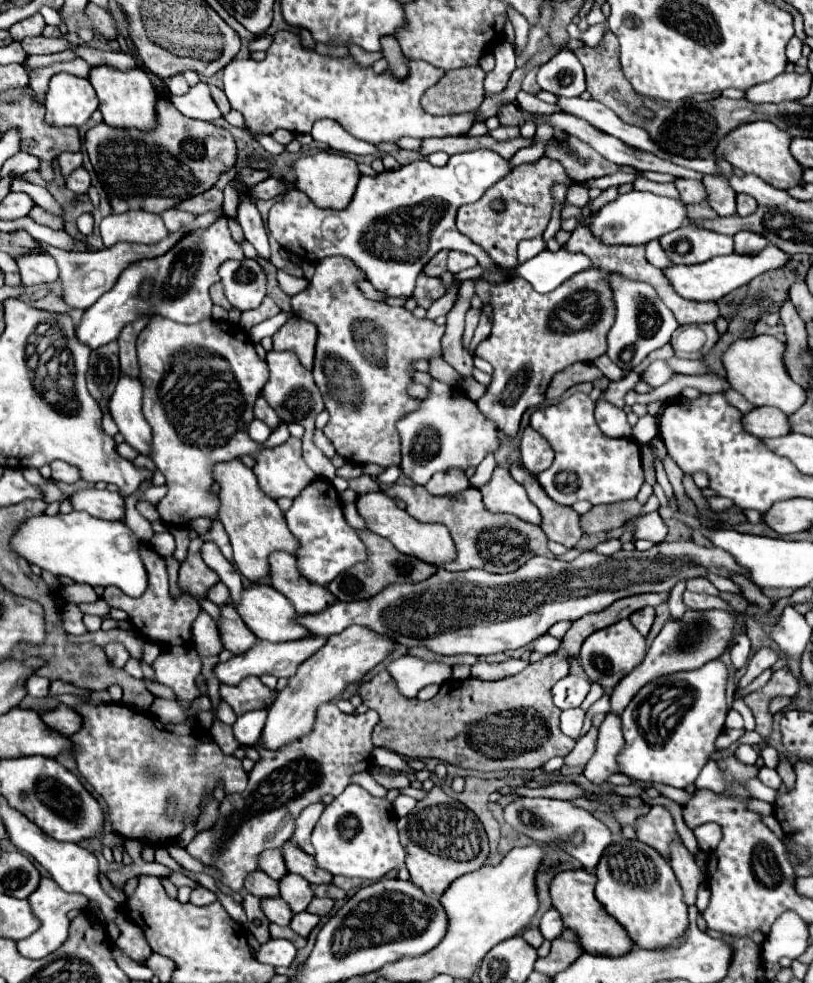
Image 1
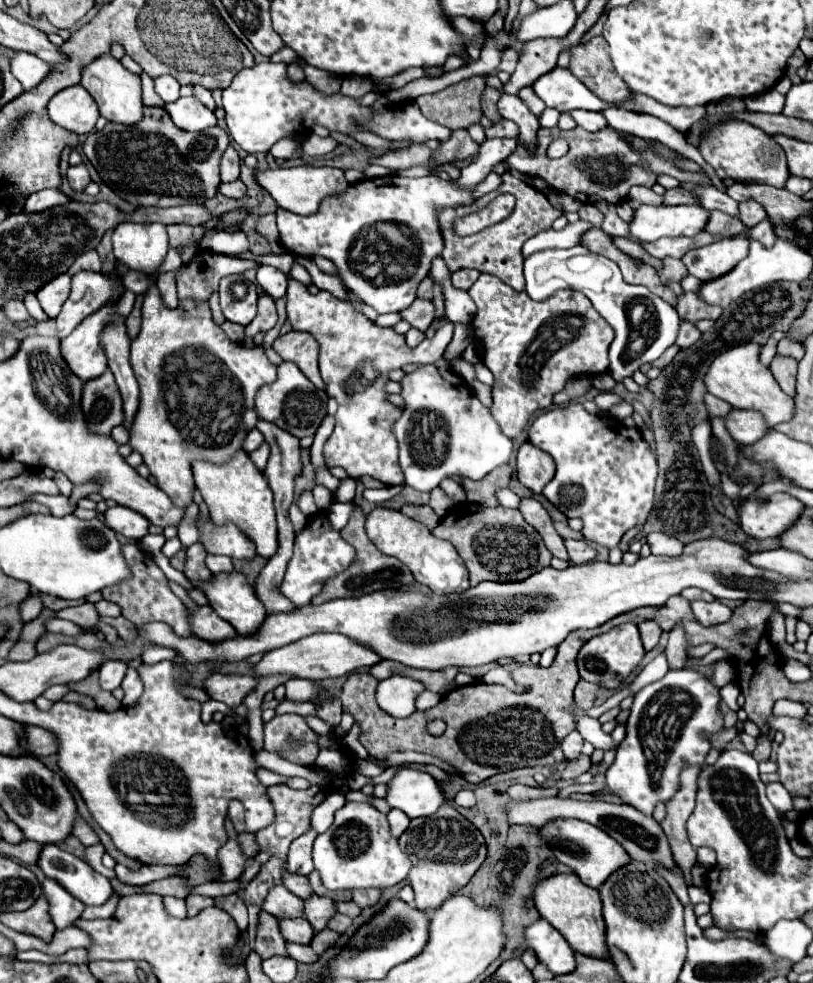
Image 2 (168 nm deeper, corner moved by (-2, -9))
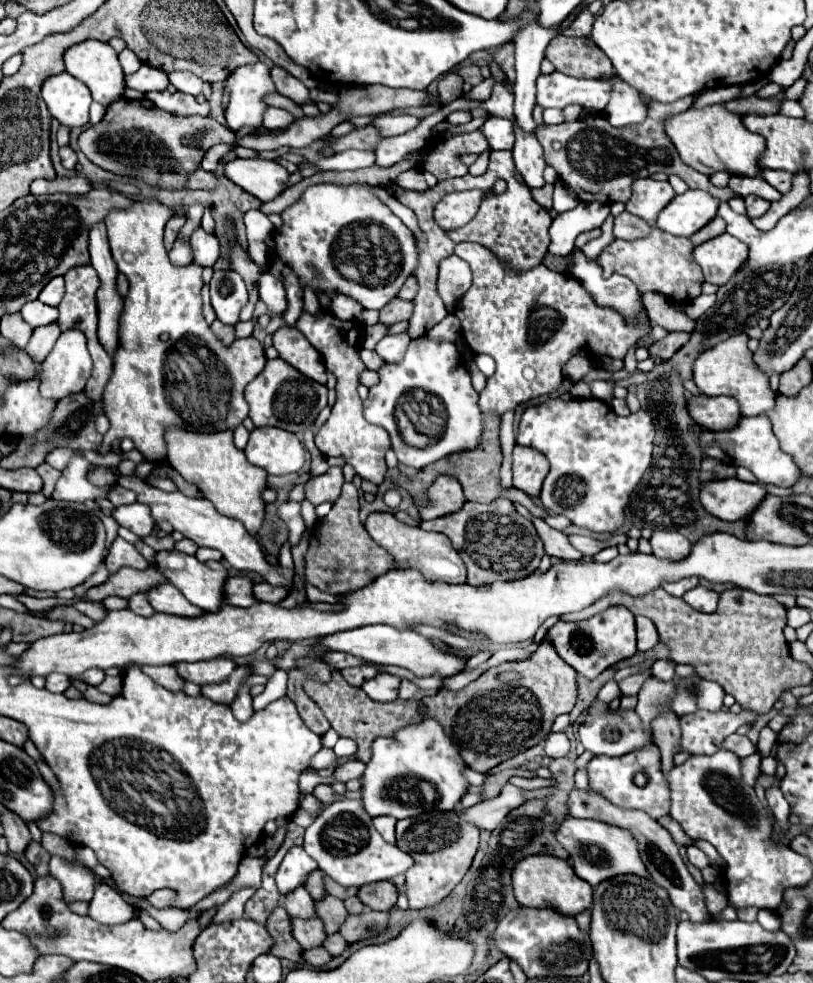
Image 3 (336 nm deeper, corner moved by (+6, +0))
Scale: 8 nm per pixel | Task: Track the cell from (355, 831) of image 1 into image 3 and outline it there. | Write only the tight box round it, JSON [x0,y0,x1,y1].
[305,800,413,886]

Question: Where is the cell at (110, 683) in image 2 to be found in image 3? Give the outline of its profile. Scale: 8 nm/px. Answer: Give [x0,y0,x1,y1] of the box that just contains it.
[81,668,105,686]

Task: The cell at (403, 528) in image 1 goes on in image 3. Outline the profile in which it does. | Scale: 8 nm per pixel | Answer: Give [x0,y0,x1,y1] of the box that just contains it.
[365,512,467,584]

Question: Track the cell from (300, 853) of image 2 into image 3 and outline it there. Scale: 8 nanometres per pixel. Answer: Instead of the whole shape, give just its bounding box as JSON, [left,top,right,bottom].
[277,846,317,896]

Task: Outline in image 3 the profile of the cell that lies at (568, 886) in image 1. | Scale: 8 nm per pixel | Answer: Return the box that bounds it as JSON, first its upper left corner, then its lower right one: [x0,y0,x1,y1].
[513,854,593,916]

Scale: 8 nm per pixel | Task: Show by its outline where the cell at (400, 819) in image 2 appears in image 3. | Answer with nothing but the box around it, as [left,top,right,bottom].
[373,816,395,844]

